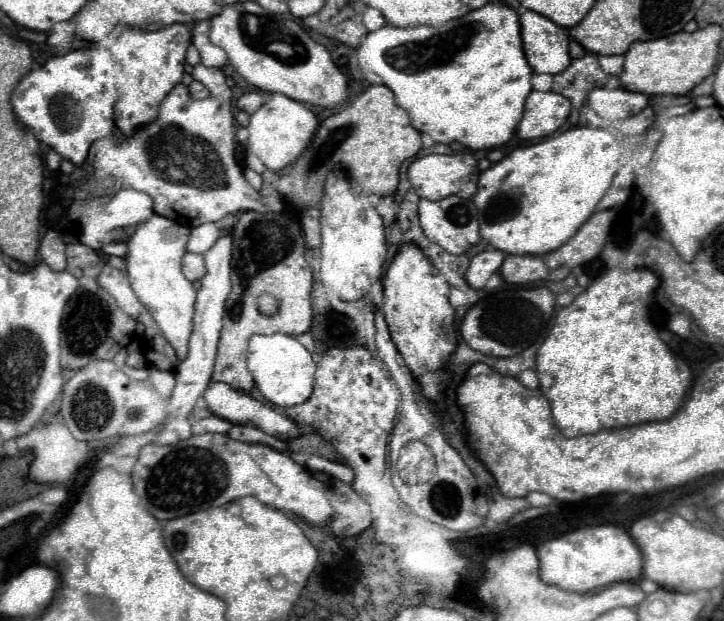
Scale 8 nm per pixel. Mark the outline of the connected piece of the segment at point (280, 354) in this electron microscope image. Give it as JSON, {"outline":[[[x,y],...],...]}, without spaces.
{"outline":[[[272,334],[272,336],[252,336],[248,348],[248,370],[262,396],[274,406],[286,408],[302,404],[310,398],[314,390],[317,364],[323,354],[310,354],[294,336]]]}

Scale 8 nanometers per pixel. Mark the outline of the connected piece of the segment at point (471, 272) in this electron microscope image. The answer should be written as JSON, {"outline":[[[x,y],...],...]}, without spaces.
{"outline":[[[488,248],[488,250],[476,254],[470,260],[470,268],[466,272],[466,282],[472,288],[484,288],[488,278],[500,270],[502,262],[504,262],[504,252],[500,252],[496,248]]]}

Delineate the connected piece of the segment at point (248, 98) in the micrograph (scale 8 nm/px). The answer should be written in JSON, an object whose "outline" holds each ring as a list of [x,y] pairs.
{"outline":[[[246,92],[240,96],[240,102],[238,102],[238,110],[244,110],[248,114],[256,112],[260,106],[264,104],[264,98],[260,92]]]}

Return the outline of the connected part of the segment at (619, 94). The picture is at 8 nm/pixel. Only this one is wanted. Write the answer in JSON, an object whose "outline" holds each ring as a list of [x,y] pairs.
{"outline":[[[594,88],[588,94],[588,106],[602,118],[620,120],[642,112],[648,106],[648,96],[624,88],[616,88],[616,90]]]}

